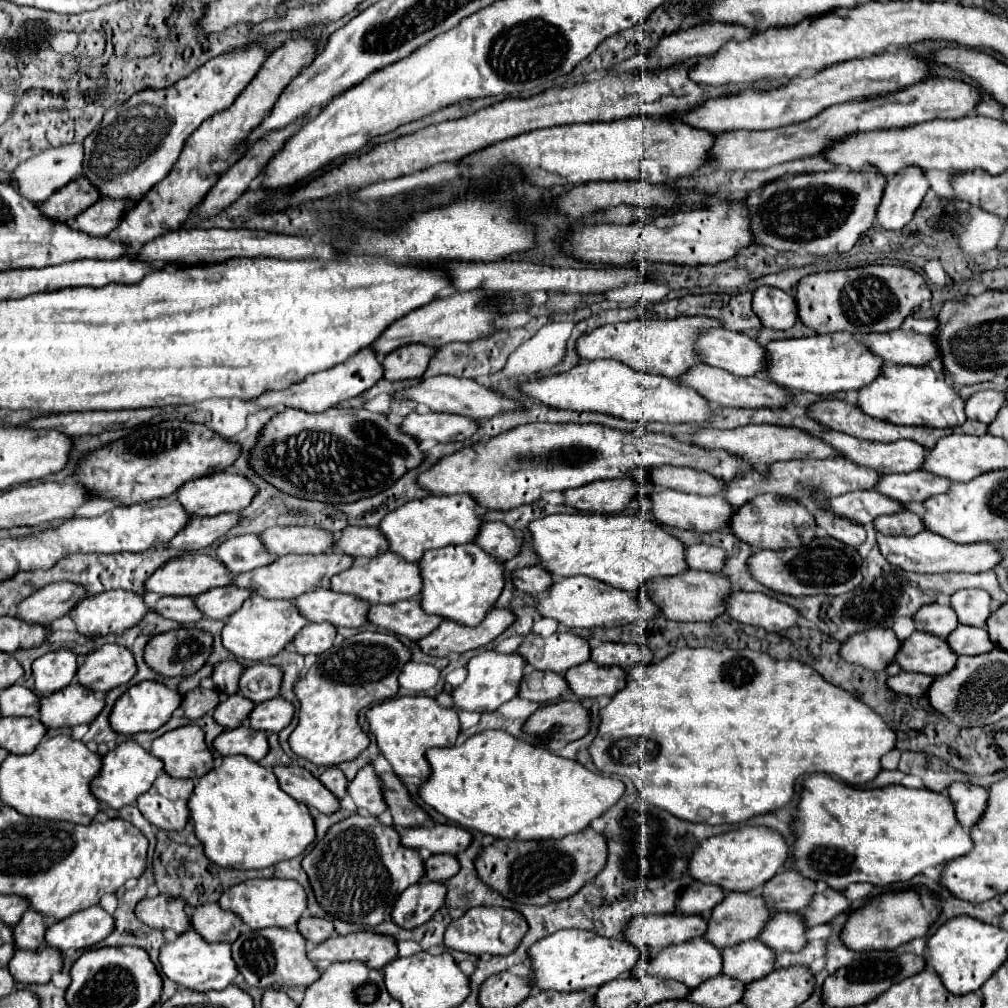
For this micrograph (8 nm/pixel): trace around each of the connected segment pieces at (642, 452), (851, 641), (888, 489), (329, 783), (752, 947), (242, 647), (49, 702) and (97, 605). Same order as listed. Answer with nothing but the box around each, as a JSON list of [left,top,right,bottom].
[[417,424,751,512],[839,628,901,672],[875,470,951,504],[319,768,347,800],[721,940,775,984],[221,596,307,662],[39,682,103,728],[67,590,147,638]]

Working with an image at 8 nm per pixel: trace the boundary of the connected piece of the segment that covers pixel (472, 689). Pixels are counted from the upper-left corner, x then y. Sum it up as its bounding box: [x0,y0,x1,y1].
[451,650,525,712]

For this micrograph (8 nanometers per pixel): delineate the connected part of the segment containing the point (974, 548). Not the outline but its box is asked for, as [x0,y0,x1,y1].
[877,530,999,574]

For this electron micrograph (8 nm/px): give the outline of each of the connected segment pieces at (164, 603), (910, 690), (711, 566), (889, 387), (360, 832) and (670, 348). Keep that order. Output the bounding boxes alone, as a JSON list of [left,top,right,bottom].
[[153,596,201,624],[887,672,933,696],[685,544,725,572],[857,364,965,428],[301,814,423,928],[575,318,721,378]]

